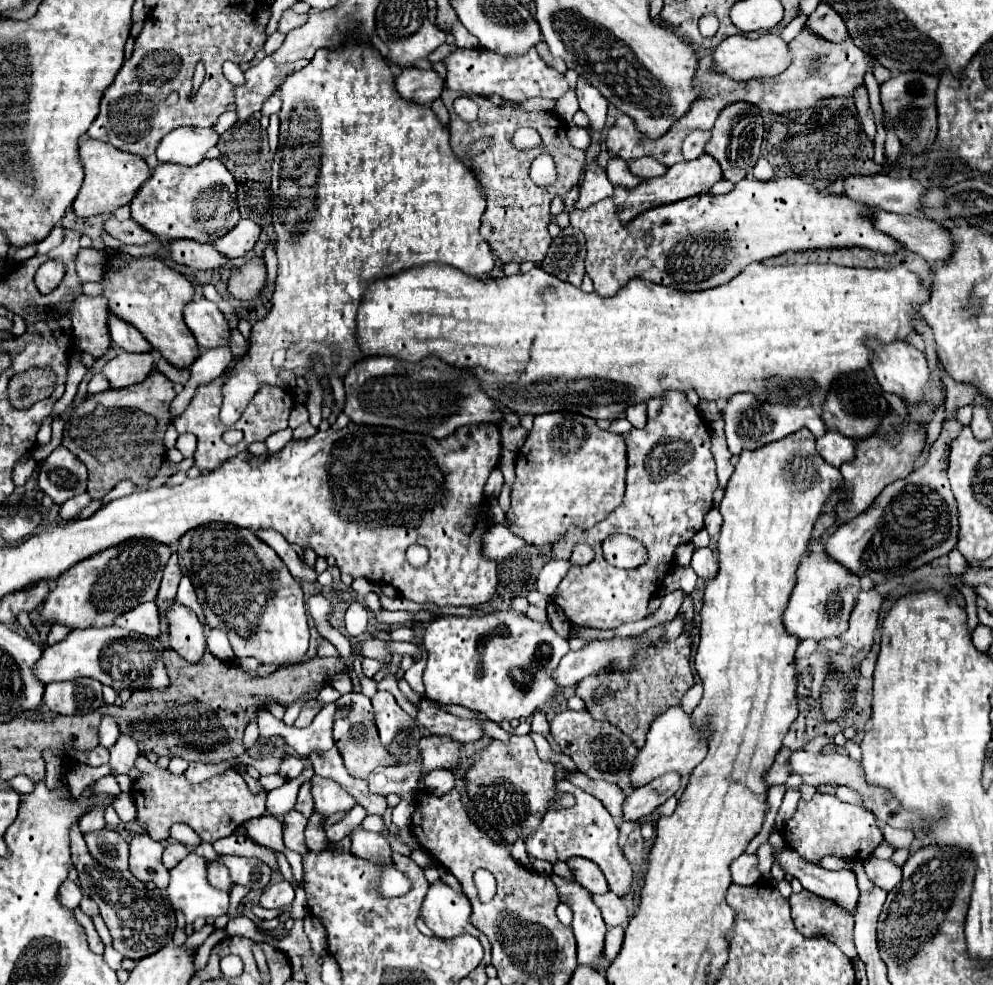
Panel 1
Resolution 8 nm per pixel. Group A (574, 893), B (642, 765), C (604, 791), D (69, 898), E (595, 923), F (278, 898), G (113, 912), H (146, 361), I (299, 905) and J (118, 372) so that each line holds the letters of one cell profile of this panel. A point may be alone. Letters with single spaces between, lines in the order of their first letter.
A E
B
C
D
F
G
H J
I

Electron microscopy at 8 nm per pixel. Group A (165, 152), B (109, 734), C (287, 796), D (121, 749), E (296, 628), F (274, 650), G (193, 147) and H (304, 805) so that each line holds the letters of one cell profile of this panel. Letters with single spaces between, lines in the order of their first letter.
A G
B
C
D
E F
H

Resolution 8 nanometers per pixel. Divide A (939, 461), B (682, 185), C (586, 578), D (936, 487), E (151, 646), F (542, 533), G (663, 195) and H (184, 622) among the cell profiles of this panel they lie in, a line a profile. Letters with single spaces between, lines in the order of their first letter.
A D
B G
C
E
F
H

